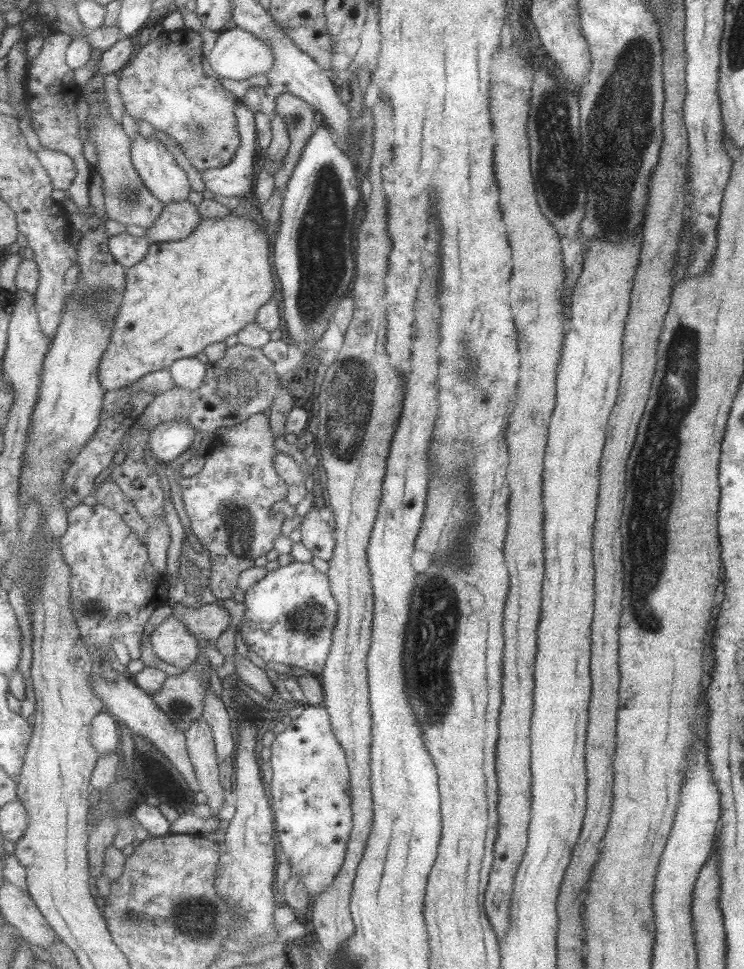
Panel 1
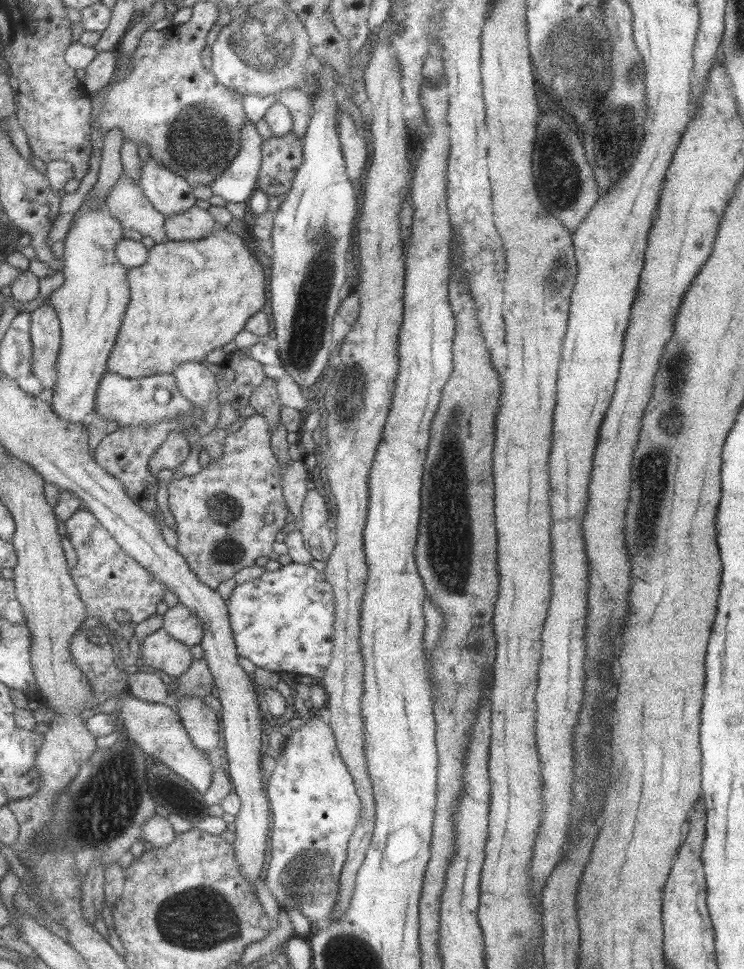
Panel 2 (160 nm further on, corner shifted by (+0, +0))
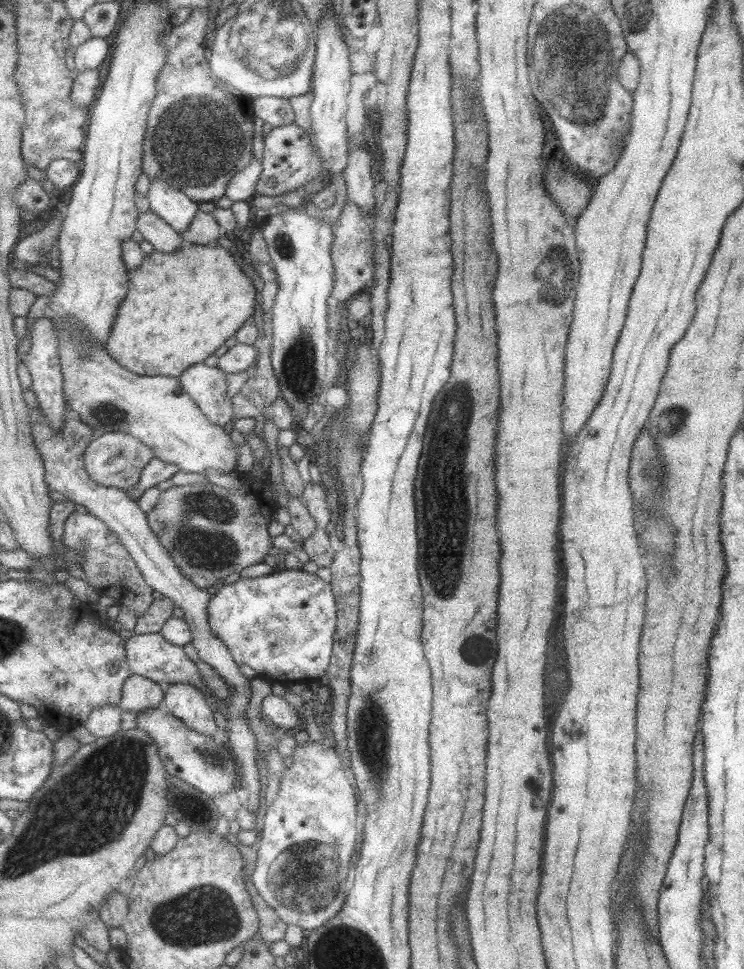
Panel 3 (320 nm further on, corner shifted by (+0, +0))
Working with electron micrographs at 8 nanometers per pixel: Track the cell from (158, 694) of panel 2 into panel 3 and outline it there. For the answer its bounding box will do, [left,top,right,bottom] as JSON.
[121,673,164,712]

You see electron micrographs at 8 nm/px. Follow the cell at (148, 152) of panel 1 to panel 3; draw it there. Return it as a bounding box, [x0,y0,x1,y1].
[146,180,198,233]

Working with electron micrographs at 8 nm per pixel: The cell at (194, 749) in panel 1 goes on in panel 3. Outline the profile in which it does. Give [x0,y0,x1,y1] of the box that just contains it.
[162,683,221,737]

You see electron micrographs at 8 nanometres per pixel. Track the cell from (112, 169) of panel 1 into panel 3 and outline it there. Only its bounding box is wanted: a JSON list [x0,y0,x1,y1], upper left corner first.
[136,210,184,253]

